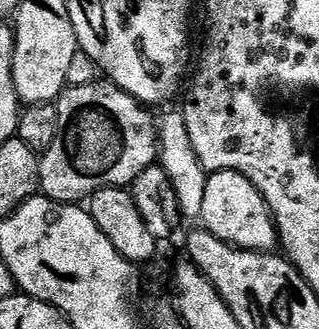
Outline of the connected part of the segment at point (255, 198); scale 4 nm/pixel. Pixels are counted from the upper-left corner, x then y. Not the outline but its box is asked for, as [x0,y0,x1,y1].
[199,170,278,252]

